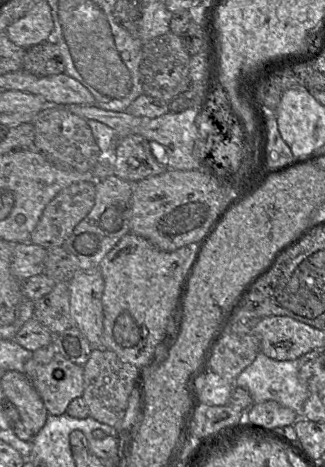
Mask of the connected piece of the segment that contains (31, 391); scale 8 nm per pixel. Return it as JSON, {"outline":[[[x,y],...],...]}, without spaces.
{"outline":[[[6,371],[1,376],[1,388],[16,407],[25,429],[36,435],[45,425],[48,413],[29,379],[22,372]]]}

